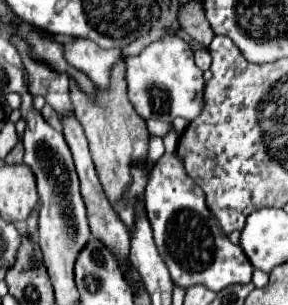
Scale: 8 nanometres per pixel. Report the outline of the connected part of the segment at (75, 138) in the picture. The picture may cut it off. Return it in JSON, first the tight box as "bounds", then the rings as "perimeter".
{"bounds":[63,117,129,257],"perimeter":[[[67,117],[63,121],[63,135],[67,139],[67,145],[73,153],[73,161],[75,161],[75,169],[77,169],[77,175],[79,175],[79,183],[81,183],[81,193],[83,193],[83,201],[87,205],[87,215],[89,215],[89,227],[91,227],[91,233],[103,241],[109,251],[115,255],[115,257],[129,257],[129,231],[127,227],[123,225],[123,221],[119,221],[119,215],[111,209],[111,203],[107,201],[105,193],[103,193],[103,187],[99,185],[99,177],[95,173],[95,165],[93,165],[93,159],[91,159],[91,153],[89,153],[89,147],[87,147],[87,139],[85,139],[85,133],[79,125],[79,121],[75,117]]]}

